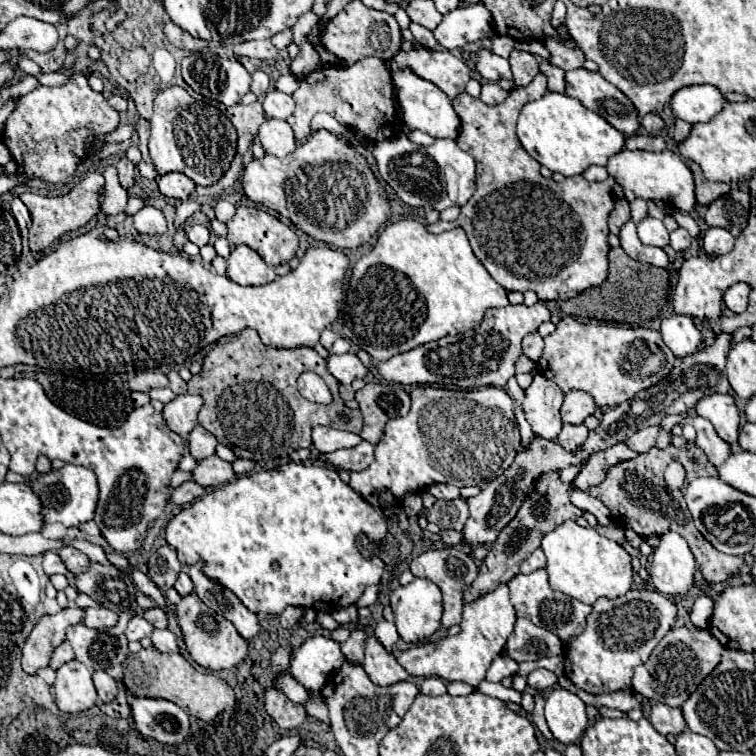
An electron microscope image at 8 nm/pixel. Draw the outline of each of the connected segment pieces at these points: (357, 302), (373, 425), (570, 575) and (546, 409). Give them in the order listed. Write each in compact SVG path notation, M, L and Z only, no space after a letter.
M403 219L385 225L375 247L355 263L343 315L349 315L349 319L359 319L359 325L365 325L363 349L375 361L385 361L397 353L405 353L445 335L465 333L483 321L485 309L505 305L509 305L505 289L487 273L487 269L483 269L483 263L475 257L463 229L457 227L433 235L427 231L427 225Z
M367 383L355 393L365 425L359 433L365 441L379 443L385 423L409 413L409 393L397 383Z
M565 521L543 537L541 549L547 555L549 585L555 591L561 591L587 605L593 605L601 597L621 597L633 585L633 565L629 551L623 545L601 537L593 527L581 527L577 521Z
M535 375L533 383L527 387L525 397L521 401L521 409L525 419L529 421L535 435L543 439L555 439L563 427L561 421L561 399L563 391L543 375Z

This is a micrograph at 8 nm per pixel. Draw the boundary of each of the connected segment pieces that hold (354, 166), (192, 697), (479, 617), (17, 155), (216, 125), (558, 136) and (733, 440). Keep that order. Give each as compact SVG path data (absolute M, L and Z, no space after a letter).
M327 129L313 131L305 139L305 143L299 143L299 147L283 159L269 153L261 159L251 159L243 171L243 189L247 199L251 199L253 203L279 213L281 219L291 221L309 237L335 245L339 249L359 247L367 243L389 219L387 191L373 175L369 161L359 151L355 151L345 139L333 135Z
M155 647L131 653L123 661L123 683L133 697L153 697L177 703L191 717L201 721L213 721L219 713L235 708L235 693L221 677L197 671L179 653L161 653Z
M499 583L491 593L483 593L475 601L465 603L461 633L457 637L443 637L431 647L421 645L413 651L403 651L397 661L409 675L441 677L445 681L463 681L477 687L485 679L485 673L493 659L503 653L505 643L513 633L513 625L515 609L509 601L509 587L507 583Z
M75 73L63 87L39 85L31 93L19 97L15 111L5 123L3 145L9 149L21 175L45 183L63 183L69 175L75 175L85 161L99 155L101 147L91 151L91 145L101 143L105 135L117 129L117 125L119 113L101 93L89 87L85 75Z
M169 87L157 95L155 107L153 107L153 117L151 117L149 153L151 153L153 165L159 175L177 171L177 173L185 173L197 185L213 185L229 169L229 163L235 155L235 145L237 145L235 127L219 109L197 103L183 87Z
M545 93L541 99L527 103L517 121L517 137L535 161L565 177L581 175L591 165L605 167L609 157L625 147L623 133L565 93Z
M711 395L703 397L697 403L697 413L709 419L717 431L717 435L729 445L737 445L739 435L739 411L735 407L733 395Z

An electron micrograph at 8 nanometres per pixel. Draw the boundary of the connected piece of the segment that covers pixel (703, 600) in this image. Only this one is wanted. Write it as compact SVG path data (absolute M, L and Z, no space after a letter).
M699 595L695 599L695 605L691 609L691 621L695 627L699 629L707 629L709 627L709 621L711 621L711 613L715 609L715 601L707 595Z

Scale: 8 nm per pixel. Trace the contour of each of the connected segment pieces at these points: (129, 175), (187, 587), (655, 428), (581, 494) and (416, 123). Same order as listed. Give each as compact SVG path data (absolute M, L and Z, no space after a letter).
M121 157L117 163L117 171L119 171L119 183L129 191L135 183L135 165L129 159Z
M183 565L181 573L179 573L179 577L177 577L175 589L177 589L177 593L179 593L181 597L185 597L185 595L189 595L189 593L193 591L193 581L189 579L189 575L187 575L187 567L185 567L185 565Z
M651 425L647 429L641 429L639 433L635 433L627 439L627 445L637 453L647 453L655 445L659 431L661 431L661 425Z
M571 487L569 489L569 497L571 497L571 503L583 511L589 511L597 517L599 525L609 525L611 523L611 513L609 509L597 499L597 497L591 497L587 491L581 491L581 489L575 489Z
M409 69L397 71L393 73L393 85L395 85L395 95L397 95L397 103L403 115L403 125L405 125L405 133L409 131L425 131L433 137L441 137L441 139L455 139L459 137L459 117L451 105L451 99L433 83L419 79L415 73L411 73Z

